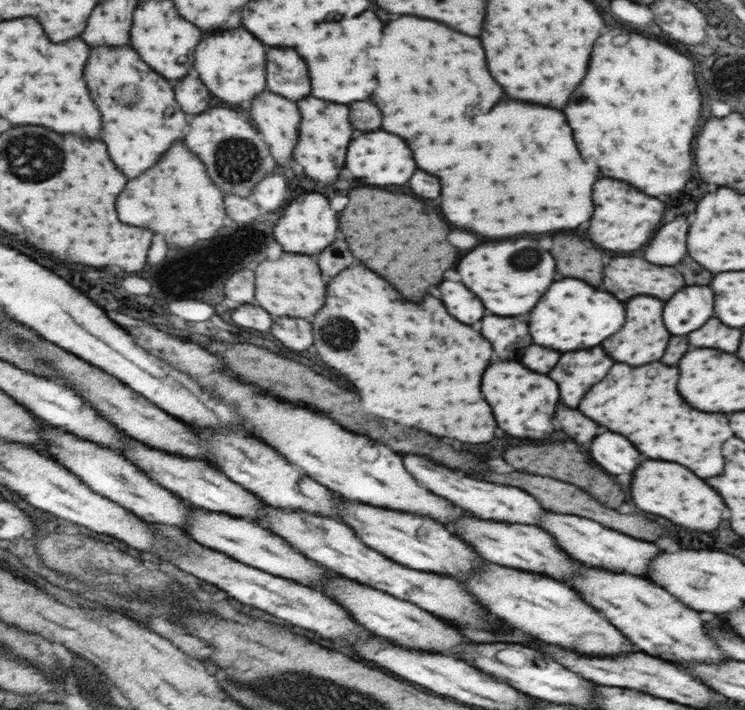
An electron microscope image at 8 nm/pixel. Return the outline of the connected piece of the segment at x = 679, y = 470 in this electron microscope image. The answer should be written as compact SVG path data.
M645 460L641 464L641 472L633 472L631 478L631 500L637 508L663 516L665 520L683 526L687 530L711 532L719 526L721 516L725 512L725 504L717 492L713 492L701 478L691 474L687 468L661 462L661 460Z

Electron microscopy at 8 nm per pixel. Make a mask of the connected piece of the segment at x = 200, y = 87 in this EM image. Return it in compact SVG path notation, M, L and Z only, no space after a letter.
M191 76L177 82L177 100L181 100L181 106L189 114L201 114L209 108L213 108L215 96L209 92L209 88Z

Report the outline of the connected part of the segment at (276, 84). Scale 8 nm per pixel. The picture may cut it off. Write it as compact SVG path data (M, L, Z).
M269 48L269 90L293 102L309 94L305 62L291 48Z

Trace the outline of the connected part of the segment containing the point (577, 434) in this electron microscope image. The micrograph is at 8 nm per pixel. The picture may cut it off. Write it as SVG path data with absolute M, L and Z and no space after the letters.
M557 404L557 408L555 408L555 420L563 428L563 432L567 436L571 436L577 444L591 442L591 438L595 438L597 434L601 434L605 430L605 428L597 426L595 422L591 422L589 418L585 418L581 412L565 408L563 404Z

